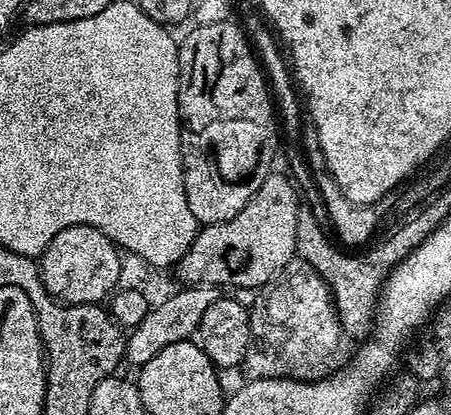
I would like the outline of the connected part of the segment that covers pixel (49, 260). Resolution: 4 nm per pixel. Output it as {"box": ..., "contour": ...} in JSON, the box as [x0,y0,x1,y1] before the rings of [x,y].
{"box":[38,226,124,306],"contour":[[[70,226],[65,228],[65,232],[53,236],[50,244],[43,249],[38,259],[39,275],[47,291],[58,302],[66,302],[69,306],[94,306],[102,303],[120,285],[119,277],[123,274],[122,256],[124,257],[120,247],[96,226]]]}

